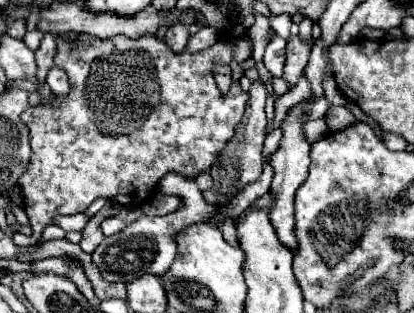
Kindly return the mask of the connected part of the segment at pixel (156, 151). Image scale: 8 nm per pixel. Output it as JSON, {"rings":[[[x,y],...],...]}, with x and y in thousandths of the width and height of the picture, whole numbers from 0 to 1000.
{"rings":[[[575,70],[556,83],[551,96],[551,115],[531,134],[522,134],[512,153],[502,160],[488,160],[478,173],[415,173],[415,160],[401,147],[401,134],[382,115],[343,115],[338,128],[314,128],[304,115],[280,115],[275,128],[227,128],[222,115],[208,115],[208,109],[188,109],[188,102],[155,102],[150,109],[150,128],[140,128],[135,141],[135,179],[130,179],[130,204],[155,217],[159,236],[164,236],[164,256],[169,256],[169,294],[155,307],[155,313],[140,313],[130,307],[126,319],[116,319],[111,332],[92,332],[87,345],[63,345],[48,371],[48,383],[68,403],[72,415],[72,466],[77,466],[77,498],[72,498],[72,518],[63,530],[63,550],[48,562],[43,575],[43,594],[48,607],[58,613],[58,677],[63,690],[72,696],[72,716],[77,716],[77,754],[48,754],[53,767],[39,767],[43,786],[77,786],[87,773],[97,773],[101,760],[101,741],[116,716],[126,716],[126,696],[130,684],[188,684],[188,677],[203,677],[232,633],[256,633],[256,639],[271,639],[271,645],[285,645],[295,658],[329,658],[329,652],[343,652],[357,639],[357,626],[377,607],[382,581],[391,575],[396,556],[406,550],[425,550],[435,562],[449,562],[454,575],[473,575],[478,556],[488,550],[507,550],[507,530],[512,518],[522,511],[522,492],[546,466],[546,454],[556,447],[556,435],[565,435],[565,403],[575,396],[575,383],[589,371],[589,345],[594,345],[594,319],[599,319],[599,300],[585,288],[575,262],[563,262],[556,275],[556,288],[546,300],[536,300],[527,288],[527,268],[512,243],[512,211],[517,211],[517,192],[527,198],[541,198],[541,204],[556,204],[560,198],[560,147],[551,141],[551,121],[585,121],[594,109],[594,89]]]}

